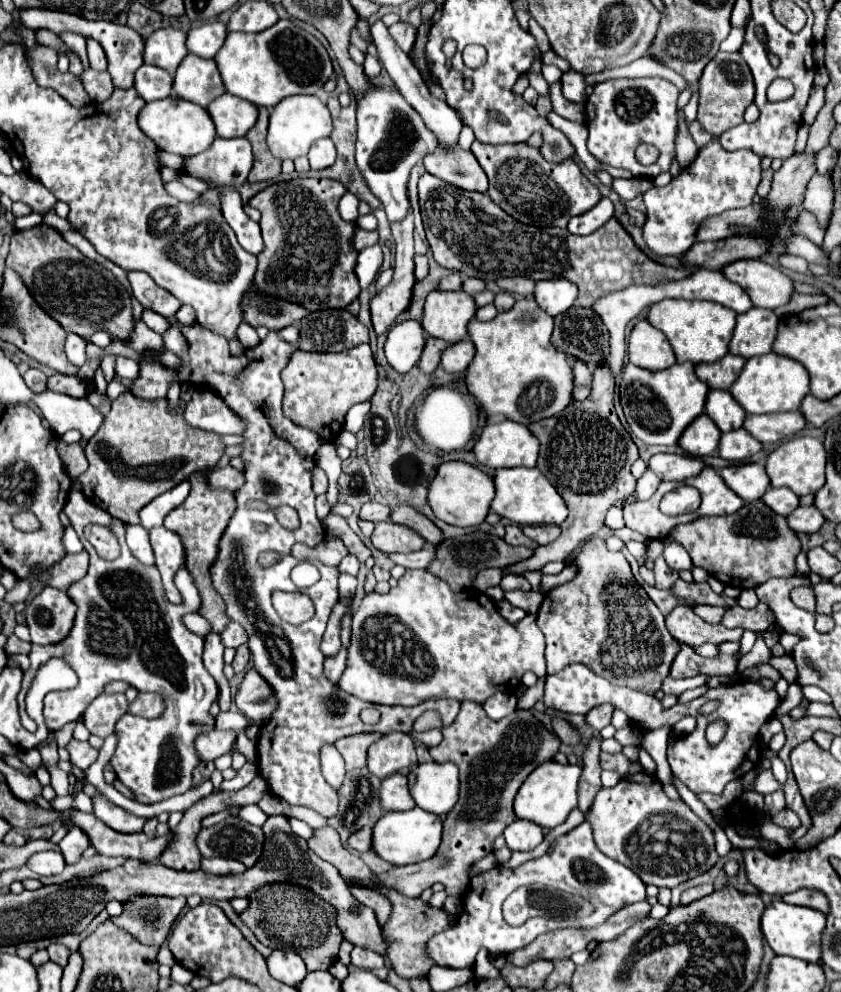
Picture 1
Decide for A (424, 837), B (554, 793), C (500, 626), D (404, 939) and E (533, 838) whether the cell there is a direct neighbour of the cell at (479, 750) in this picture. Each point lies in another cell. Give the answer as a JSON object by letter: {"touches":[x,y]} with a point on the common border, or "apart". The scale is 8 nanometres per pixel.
{"A":{"touches":[431,855]},"B":{"touches":[524,781]},"C":{"touches":[471,701]},"D":{"touches":[400,892]},"E":{"touches":[507,825]}}

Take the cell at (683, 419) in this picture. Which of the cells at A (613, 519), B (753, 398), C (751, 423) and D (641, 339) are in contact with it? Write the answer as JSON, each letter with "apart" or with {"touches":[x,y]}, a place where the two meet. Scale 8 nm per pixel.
{"A":"apart","B":"apart","C":"apart","D":{"touches":[651,369]}}

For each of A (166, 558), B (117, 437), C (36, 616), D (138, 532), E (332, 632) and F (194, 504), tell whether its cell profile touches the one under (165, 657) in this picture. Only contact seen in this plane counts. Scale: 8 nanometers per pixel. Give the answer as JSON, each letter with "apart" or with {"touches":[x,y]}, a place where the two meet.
{"A":{"touches":[181,598]},"B":{"touches":[103,508]},"C":{"touches":[69,629]},"D":{"touches":[132,552]},"E":"apart","F":{"touches":[195,586]}}

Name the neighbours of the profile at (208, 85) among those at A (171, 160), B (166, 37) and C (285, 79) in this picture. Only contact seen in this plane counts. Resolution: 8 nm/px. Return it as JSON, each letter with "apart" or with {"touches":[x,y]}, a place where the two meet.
{"A":"apart","B":{"touches":[179,63]},"C":{"touches":[220,75]}}

